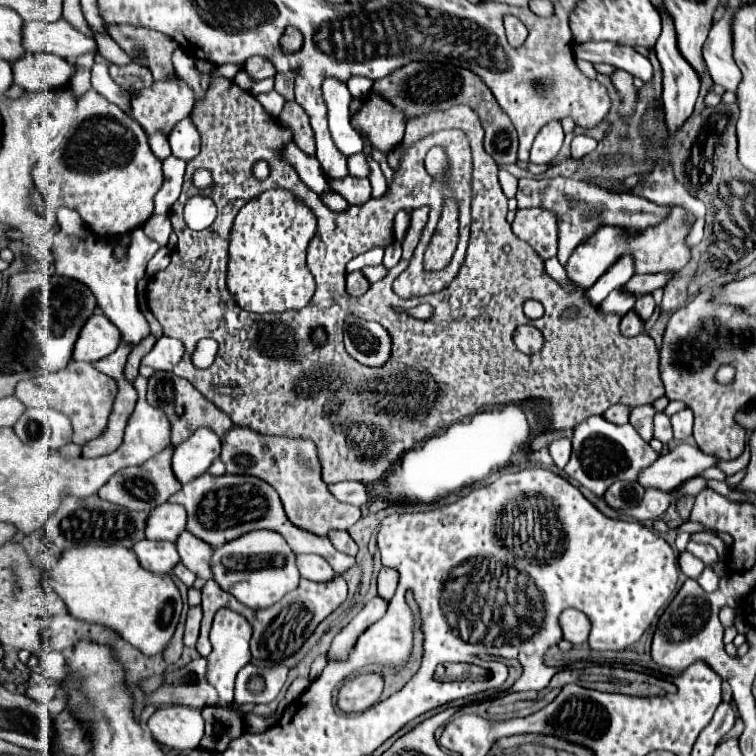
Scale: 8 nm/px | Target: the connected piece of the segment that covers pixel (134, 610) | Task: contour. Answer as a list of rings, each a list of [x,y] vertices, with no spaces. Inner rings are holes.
[[[83,544],[63,550],[47,572],[51,590],[63,598],[69,614],[77,620],[103,624],[147,656],[159,654],[171,640],[181,616],[181,596],[175,582],[139,566],[135,554],[122,544]]]

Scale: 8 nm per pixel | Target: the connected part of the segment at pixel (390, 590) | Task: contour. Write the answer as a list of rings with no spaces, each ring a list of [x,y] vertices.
[[[381,568],[379,578],[377,578],[377,594],[385,602],[389,602],[393,598],[393,594],[395,594],[395,586],[397,586],[397,574],[395,574],[395,570]]]

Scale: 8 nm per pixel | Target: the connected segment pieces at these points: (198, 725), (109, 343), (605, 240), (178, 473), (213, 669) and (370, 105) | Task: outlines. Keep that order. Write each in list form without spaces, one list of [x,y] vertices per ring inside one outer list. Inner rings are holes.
[[[172,705],[157,708],[147,726],[159,744],[175,750],[193,750],[203,738],[205,720],[197,708]]]
[[[93,314],[81,328],[73,348],[73,360],[97,362],[117,350],[121,342],[119,330],[103,316]]]
[[[671,208],[671,218],[667,222],[661,222],[661,226],[655,226],[651,230],[637,232],[635,236],[629,236],[619,226],[601,226],[587,244],[577,246],[577,250],[571,254],[565,270],[571,282],[575,282],[579,288],[591,288],[621,256],[631,256],[635,262],[635,274],[657,274],[657,272],[679,272],[689,260],[691,260],[691,248],[685,244],[685,238],[693,226],[695,218],[683,208]]]
[[[199,428],[185,442],[173,448],[171,458],[173,474],[181,484],[187,484],[193,478],[201,476],[203,472],[207,472],[207,468],[215,458],[219,458],[219,454],[221,442],[213,434],[213,430]]]
[[[219,610],[213,628],[211,628],[211,644],[213,652],[209,654],[209,666],[207,666],[207,680],[215,690],[219,692],[219,706],[228,707],[234,701],[235,674],[249,664],[251,652],[249,652],[249,638],[251,638],[251,626],[243,620],[243,616],[235,614],[233,610]]]
[[[369,92],[369,96],[363,100],[363,106],[351,116],[351,126],[361,136],[367,136],[375,150],[385,152],[403,136],[405,116],[383,96]]]

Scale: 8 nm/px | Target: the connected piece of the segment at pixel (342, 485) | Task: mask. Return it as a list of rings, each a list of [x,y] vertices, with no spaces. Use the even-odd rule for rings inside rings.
[[[337,482],[337,484],[329,484],[327,488],[339,502],[353,504],[353,506],[365,506],[369,502],[369,492],[367,492],[365,484],[359,484],[359,482]]]

